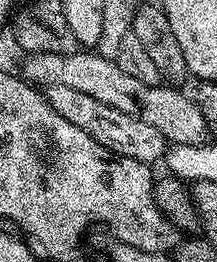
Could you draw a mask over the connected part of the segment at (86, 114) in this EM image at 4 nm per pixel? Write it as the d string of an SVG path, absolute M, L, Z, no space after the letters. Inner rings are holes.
M47 86L46 96L48 102L64 119L74 123L74 127L86 131L86 135L90 135L90 139L94 139L112 153L117 153L120 157L138 159L145 163L156 161L159 157L161 160L162 136L158 127L137 117L126 115L114 107L106 107L106 103L98 103L98 99L94 99L94 95L86 95L83 91L73 91L70 87Z

